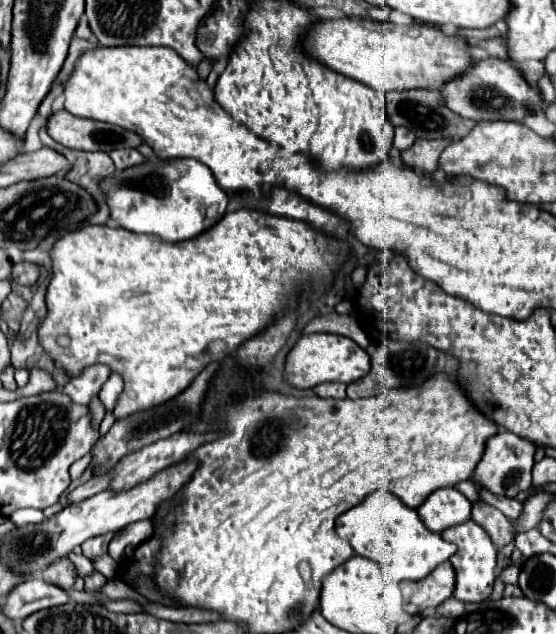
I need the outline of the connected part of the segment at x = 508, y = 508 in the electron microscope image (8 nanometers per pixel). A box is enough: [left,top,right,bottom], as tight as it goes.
[479,487,523,523]

